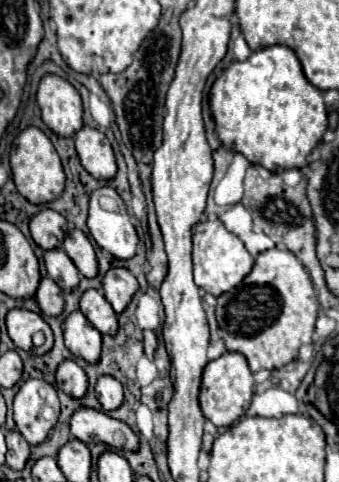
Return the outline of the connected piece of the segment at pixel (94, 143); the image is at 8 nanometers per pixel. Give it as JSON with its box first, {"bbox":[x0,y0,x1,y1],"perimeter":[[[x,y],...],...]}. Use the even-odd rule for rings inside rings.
{"bbox":[76,126,116,180],"perimeter":[[[84,126],[76,136],[76,150],[80,156],[82,166],[96,178],[96,180],[112,180],[116,176],[116,158],[108,138],[90,126]]]}

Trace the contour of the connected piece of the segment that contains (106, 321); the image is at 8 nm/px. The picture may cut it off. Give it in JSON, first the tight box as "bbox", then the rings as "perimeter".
{"bbox":[80,290,118,334],"perimeter":[[[86,290],[80,300],[80,310],[88,322],[102,334],[116,334],[118,316],[112,310],[110,302],[98,290]]]}

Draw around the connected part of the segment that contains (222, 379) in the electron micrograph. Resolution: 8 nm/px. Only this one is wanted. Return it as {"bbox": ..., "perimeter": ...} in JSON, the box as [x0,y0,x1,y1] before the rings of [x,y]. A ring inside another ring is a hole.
{"bbox":[200,352,254,426],"perimeter":[[[226,352],[218,360],[208,362],[208,366],[204,368],[202,388],[200,388],[200,408],[202,408],[202,414],[212,424],[216,424],[216,426],[234,424],[240,416],[246,414],[252,394],[254,394],[254,378],[252,378],[252,370],[242,354]]]}

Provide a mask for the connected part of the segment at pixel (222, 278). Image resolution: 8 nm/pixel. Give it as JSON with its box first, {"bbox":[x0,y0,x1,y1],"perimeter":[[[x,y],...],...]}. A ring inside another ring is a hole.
{"bbox":[194,218,254,296],"perimeter":[[[218,218],[202,220],[194,226],[194,282],[204,288],[212,296],[220,296],[232,288],[236,288],[252,270],[254,258],[246,250],[240,238],[224,228]]]}

